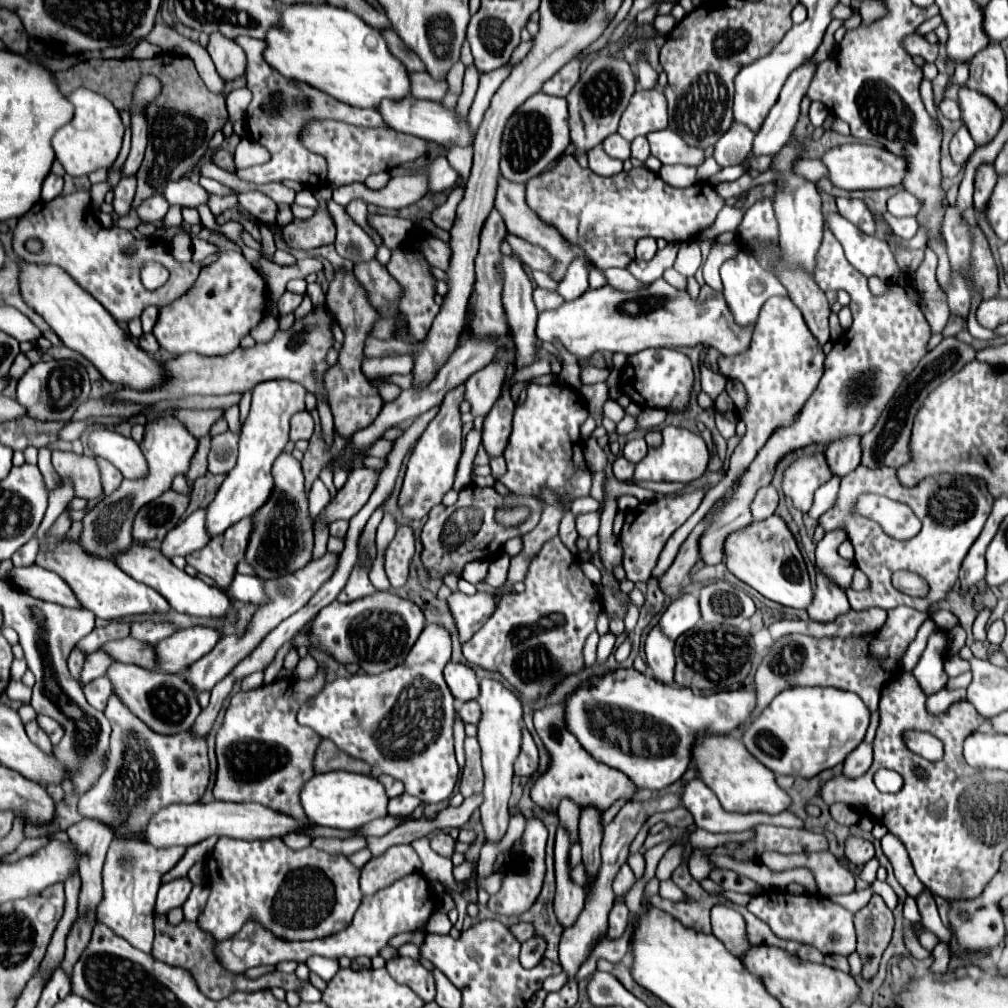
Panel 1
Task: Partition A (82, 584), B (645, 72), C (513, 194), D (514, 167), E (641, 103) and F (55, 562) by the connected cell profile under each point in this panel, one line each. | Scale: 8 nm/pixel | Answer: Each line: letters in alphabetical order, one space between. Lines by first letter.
A F
B
C
D
E

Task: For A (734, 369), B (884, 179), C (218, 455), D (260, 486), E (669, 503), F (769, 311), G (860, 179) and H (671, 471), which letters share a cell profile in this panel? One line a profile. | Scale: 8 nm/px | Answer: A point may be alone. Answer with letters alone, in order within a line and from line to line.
A F
B G
C
D
E
H

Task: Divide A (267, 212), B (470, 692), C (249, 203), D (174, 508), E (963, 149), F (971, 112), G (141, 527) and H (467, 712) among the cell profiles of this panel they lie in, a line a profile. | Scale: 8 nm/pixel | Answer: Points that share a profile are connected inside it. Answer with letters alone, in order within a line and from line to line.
A C
B
D G
E
F
H

